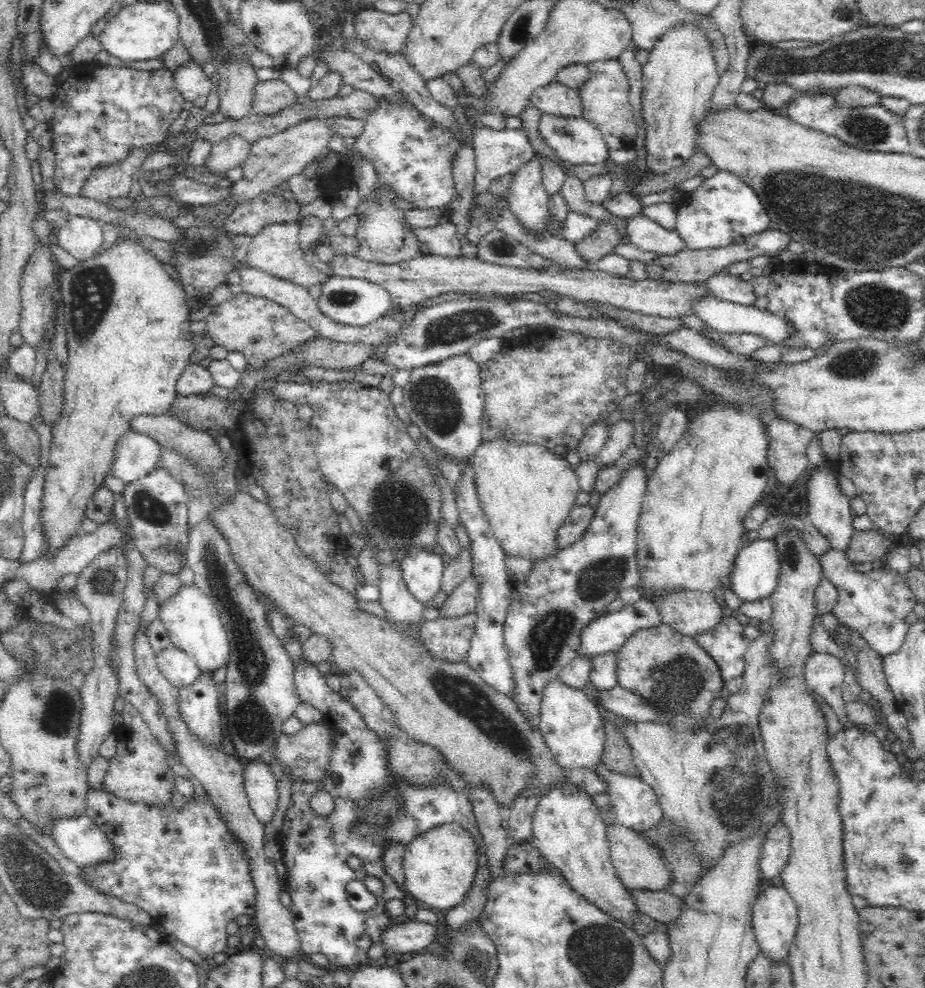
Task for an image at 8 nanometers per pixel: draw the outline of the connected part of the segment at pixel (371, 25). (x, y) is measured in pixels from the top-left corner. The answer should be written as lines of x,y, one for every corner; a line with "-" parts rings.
366,6
354,16
353,25
370,54
394,54
403,49
413,20
408,11
391,15

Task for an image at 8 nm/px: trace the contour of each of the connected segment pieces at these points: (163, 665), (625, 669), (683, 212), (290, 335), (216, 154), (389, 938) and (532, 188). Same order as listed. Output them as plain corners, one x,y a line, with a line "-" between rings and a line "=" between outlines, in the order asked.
164,648
156,653
155,659
162,674
180,689
190,686
200,676
197,662
182,649
=
669,624
641,628
626,640
616,652
616,680
620,687
632,691
654,706
666,709
664,720
652,723
668,725
676,731
706,731
711,715
712,700
725,694
720,669
714,659
690,637
674,630
=
719,170
711,178
705,178
697,190
689,193
685,204
677,209
676,230
684,242
684,248
700,250
722,248
738,244
748,237
768,229
768,213
764,211
754,189
742,182
732,172
=
238,292
212,307
212,313
205,320
206,331
214,345
224,347
226,351
240,352
246,357
248,365
254,368
264,367
270,360
292,353
318,337
317,333
306,322
299,320
288,308
260,296
=
238,134
230,136
212,146
211,153
202,164
202,172
218,175
221,172
244,166
249,159
252,144
=
416,919
386,928
381,935
381,944
387,954
418,953
434,940
437,928
=
536,153
513,174
507,190
509,195
507,206
525,228
536,232
537,236
546,234
559,236
562,224
556,225
552,219
548,219
550,197
543,185
541,173
543,158
544,156

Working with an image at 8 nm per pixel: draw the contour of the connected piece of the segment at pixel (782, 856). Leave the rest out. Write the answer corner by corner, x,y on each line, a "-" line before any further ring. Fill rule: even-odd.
777,823
768,830
762,842
761,858
758,860
760,880
780,875
790,857
790,832

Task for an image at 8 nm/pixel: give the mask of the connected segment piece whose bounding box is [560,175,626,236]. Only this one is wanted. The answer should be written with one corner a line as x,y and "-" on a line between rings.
566,175
565,182
561,186
561,195
566,201
566,207
570,212
580,213
588,217
594,217
597,222
608,220
615,224
619,233
624,236
626,221
610,214
600,203
590,202
585,197
583,184
575,175

